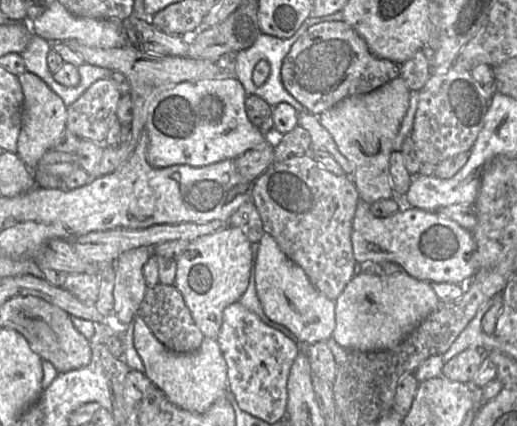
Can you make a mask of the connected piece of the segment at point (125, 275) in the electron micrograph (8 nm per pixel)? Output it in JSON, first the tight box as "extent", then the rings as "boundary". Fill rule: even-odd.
{"extent":[114,246,152,324],"boundary":[[[141,246],[122,253],[115,261],[114,308],[118,320],[128,324],[137,313],[147,284],[143,267],[152,255],[152,248]]]}

